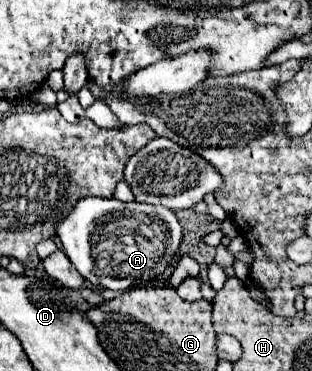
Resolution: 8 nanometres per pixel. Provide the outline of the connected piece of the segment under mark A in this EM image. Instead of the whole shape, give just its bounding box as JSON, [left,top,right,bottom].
[57,198,183,292]

